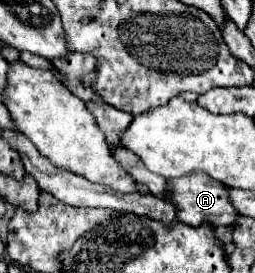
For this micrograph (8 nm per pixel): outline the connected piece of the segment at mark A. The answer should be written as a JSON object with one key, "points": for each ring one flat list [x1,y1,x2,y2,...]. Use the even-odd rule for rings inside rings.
{"points":[[193,174,193,178,181,178,181,182,169,182,173,196,169,202,177,202,181,206,181,222,189,226,201,226,203,222,209,222,213,228,225,226,225,228,235,228,235,222,239,218,239,212,235,210,229,190,225,184,205,176,205,174]]}

